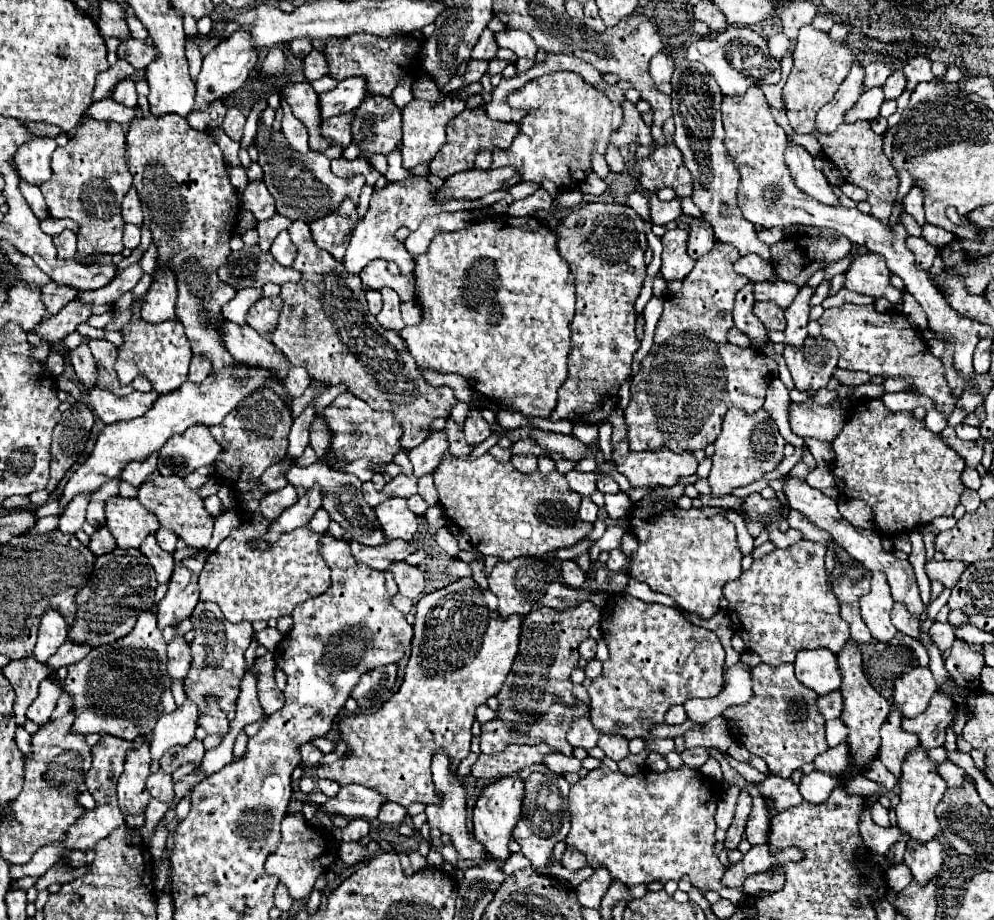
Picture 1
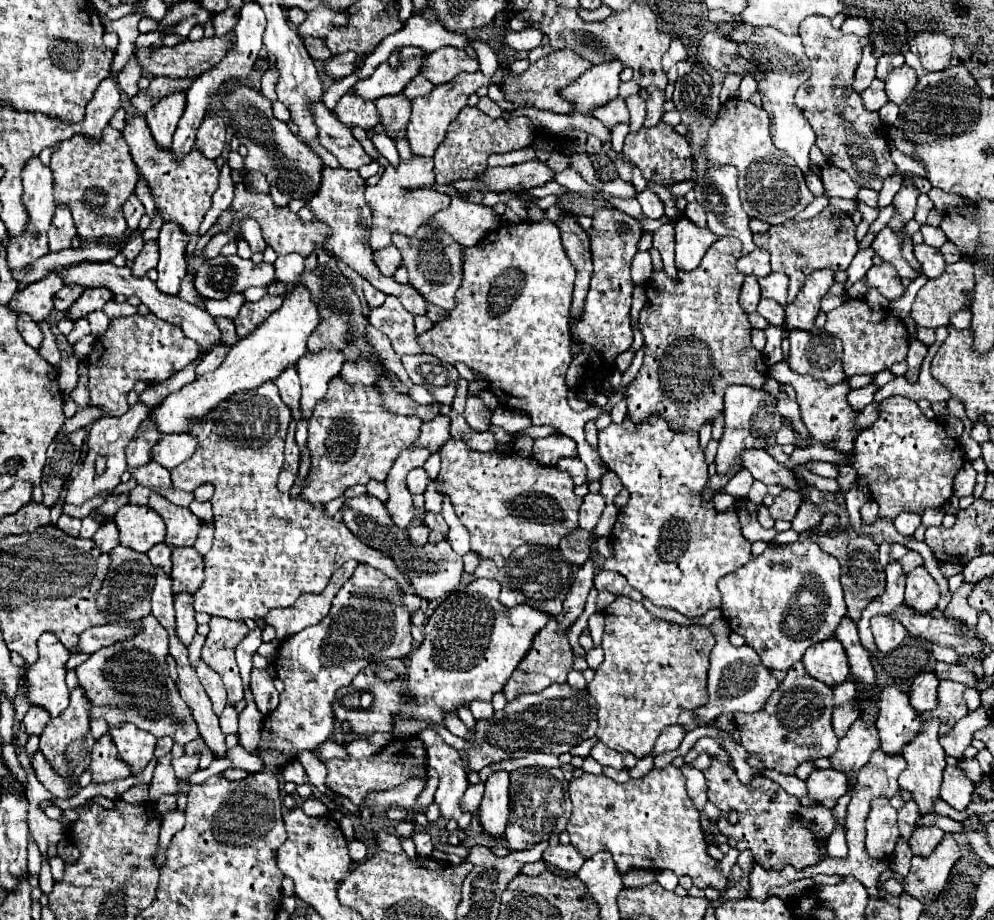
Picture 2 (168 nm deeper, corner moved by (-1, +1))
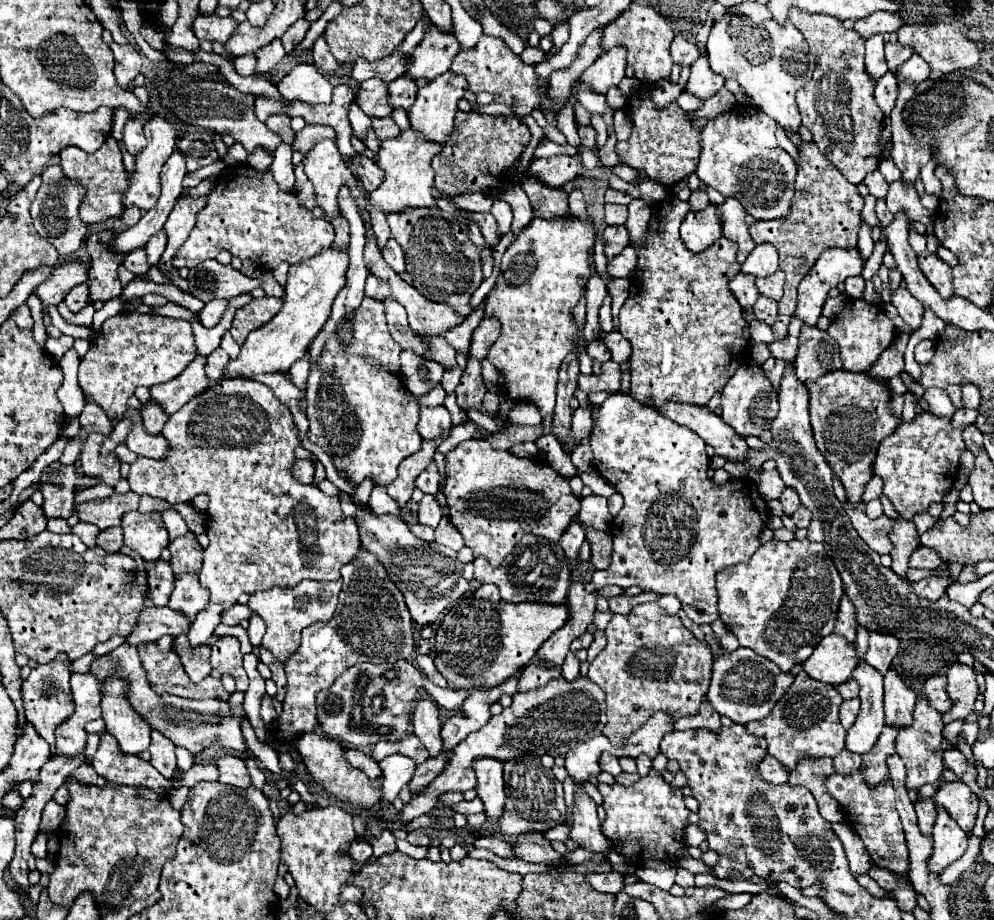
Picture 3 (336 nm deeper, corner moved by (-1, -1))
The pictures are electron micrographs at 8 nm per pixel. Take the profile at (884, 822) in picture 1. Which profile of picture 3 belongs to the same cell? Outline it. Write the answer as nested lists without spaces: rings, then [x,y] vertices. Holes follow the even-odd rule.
[[[861,772],[843,776],[843,774],[831,774],[825,778],[827,792],[843,806],[845,818],[851,822],[853,830],[861,836],[871,860],[879,868],[887,868],[891,872],[897,872],[899,876],[907,876],[909,872],[909,852],[903,836],[903,826],[899,820],[899,814],[895,810],[895,792],[893,784],[881,782],[877,788],[867,788],[863,782]]]

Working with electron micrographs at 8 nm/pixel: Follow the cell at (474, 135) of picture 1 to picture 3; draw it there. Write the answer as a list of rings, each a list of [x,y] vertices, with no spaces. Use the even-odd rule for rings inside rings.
[[[457,112],[455,128],[443,150],[433,158],[435,188],[441,194],[455,196],[461,192],[493,192],[505,186],[503,172],[511,166],[525,146],[529,144],[531,132],[519,118],[489,116],[479,112]]]

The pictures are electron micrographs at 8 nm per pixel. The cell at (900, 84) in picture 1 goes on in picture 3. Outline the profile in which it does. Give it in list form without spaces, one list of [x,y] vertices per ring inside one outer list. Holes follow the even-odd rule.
[[[913,54],[897,72],[897,82],[907,82],[907,84],[919,84],[923,82],[927,76],[931,74],[931,68],[927,66],[927,62],[923,58],[919,58],[919,54]]]

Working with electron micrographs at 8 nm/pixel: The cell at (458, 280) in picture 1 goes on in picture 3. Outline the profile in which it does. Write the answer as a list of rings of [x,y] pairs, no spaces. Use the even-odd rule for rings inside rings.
[[[571,216],[567,220],[533,218],[527,232],[523,232],[505,250],[497,282],[485,298],[485,316],[495,316],[501,322],[499,338],[495,344],[491,344],[491,348],[487,352],[487,360],[505,378],[507,400],[509,402],[531,402],[539,408],[543,418],[555,414],[557,372],[559,372],[559,366],[567,352],[578,352],[581,374],[592,374],[593,361],[586,353],[586,348],[577,344],[579,332],[573,322],[572,313],[575,302],[579,302],[579,298],[585,290],[587,278],[589,278],[587,256],[593,248],[593,242],[595,242],[593,228],[579,222],[575,216]]]

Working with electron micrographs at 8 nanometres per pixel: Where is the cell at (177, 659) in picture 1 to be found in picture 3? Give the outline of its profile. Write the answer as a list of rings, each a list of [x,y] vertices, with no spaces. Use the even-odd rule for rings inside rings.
[[[183,574],[183,578],[175,580],[175,590],[167,604],[171,610],[181,612],[183,616],[187,616],[193,622],[197,612],[203,610],[205,604],[207,604],[207,590],[203,590],[197,576]]]

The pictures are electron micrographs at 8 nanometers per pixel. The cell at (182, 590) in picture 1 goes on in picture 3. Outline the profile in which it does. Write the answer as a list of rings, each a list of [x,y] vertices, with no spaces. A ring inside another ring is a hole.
[[[195,534],[175,538],[169,542],[171,550],[171,568],[175,576],[199,574],[203,566],[203,548],[199,546]]]

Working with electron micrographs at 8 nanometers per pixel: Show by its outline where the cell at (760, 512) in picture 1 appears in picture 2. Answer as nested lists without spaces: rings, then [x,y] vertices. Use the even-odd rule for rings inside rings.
[[[783,490],[775,498],[773,506],[769,506],[769,512],[771,512],[771,516],[775,520],[777,518],[781,518],[781,520],[793,520],[793,516],[795,516],[795,512],[797,512],[799,506],[801,506],[801,494],[799,492],[787,492],[787,490]]]

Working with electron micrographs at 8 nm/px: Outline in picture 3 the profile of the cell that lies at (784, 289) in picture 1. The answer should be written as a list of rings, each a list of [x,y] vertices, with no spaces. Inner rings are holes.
[[[777,270],[775,274],[771,276],[765,276],[765,278],[757,278],[757,288],[763,296],[769,296],[773,300],[781,300],[783,298],[783,284],[785,284],[785,274],[783,270]]]

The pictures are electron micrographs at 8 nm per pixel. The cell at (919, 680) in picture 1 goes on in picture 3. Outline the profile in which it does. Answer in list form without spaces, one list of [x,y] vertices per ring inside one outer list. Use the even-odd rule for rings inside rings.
[[[931,676],[925,680],[923,684],[923,694],[929,702],[931,708],[935,708],[937,712],[947,712],[951,708],[951,700],[947,698],[947,692],[945,692],[945,676]]]

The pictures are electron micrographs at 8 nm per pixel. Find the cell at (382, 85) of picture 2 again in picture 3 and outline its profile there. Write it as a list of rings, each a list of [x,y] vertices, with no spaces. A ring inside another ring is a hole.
[[[429,22],[423,40],[417,44],[415,54],[405,66],[405,76],[413,80],[435,80],[439,74],[445,74],[449,70],[459,50],[461,46],[453,34],[445,34],[433,22]]]

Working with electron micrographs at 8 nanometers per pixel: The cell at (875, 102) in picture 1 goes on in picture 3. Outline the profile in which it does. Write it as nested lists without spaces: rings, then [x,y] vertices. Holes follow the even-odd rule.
[[[887,72],[875,84],[875,102],[883,110],[883,114],[889,116],[893,106],[895,106],[893,104],[895,100],[897,100],[897,82],[895,82],[895,76],[891,72]]]

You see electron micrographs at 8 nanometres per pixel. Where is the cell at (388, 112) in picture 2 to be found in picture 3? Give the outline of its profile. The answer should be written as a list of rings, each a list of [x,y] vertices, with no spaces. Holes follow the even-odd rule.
[[[397,78],[389,84],[389,104],[393,108],[403,108],[409,110],[411,104],[415,102],[417,96],[417,86],[411,82],[411,78]]]

